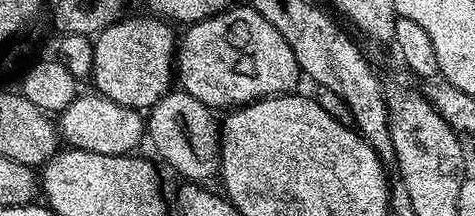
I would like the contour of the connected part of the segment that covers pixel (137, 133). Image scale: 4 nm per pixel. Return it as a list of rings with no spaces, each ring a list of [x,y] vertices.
[[[95,91],[77,95],[74,103],[58,114],[58,132],[65,146],[81,149],[94,155],[135,154],[146,137],[146,117],[139,109],[130,109],[101,97]]]

